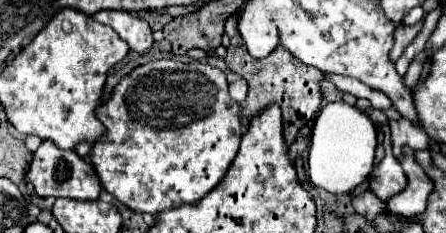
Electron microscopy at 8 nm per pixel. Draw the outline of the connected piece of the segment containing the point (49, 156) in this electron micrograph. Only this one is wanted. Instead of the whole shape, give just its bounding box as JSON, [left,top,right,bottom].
[28,141,100,199]

